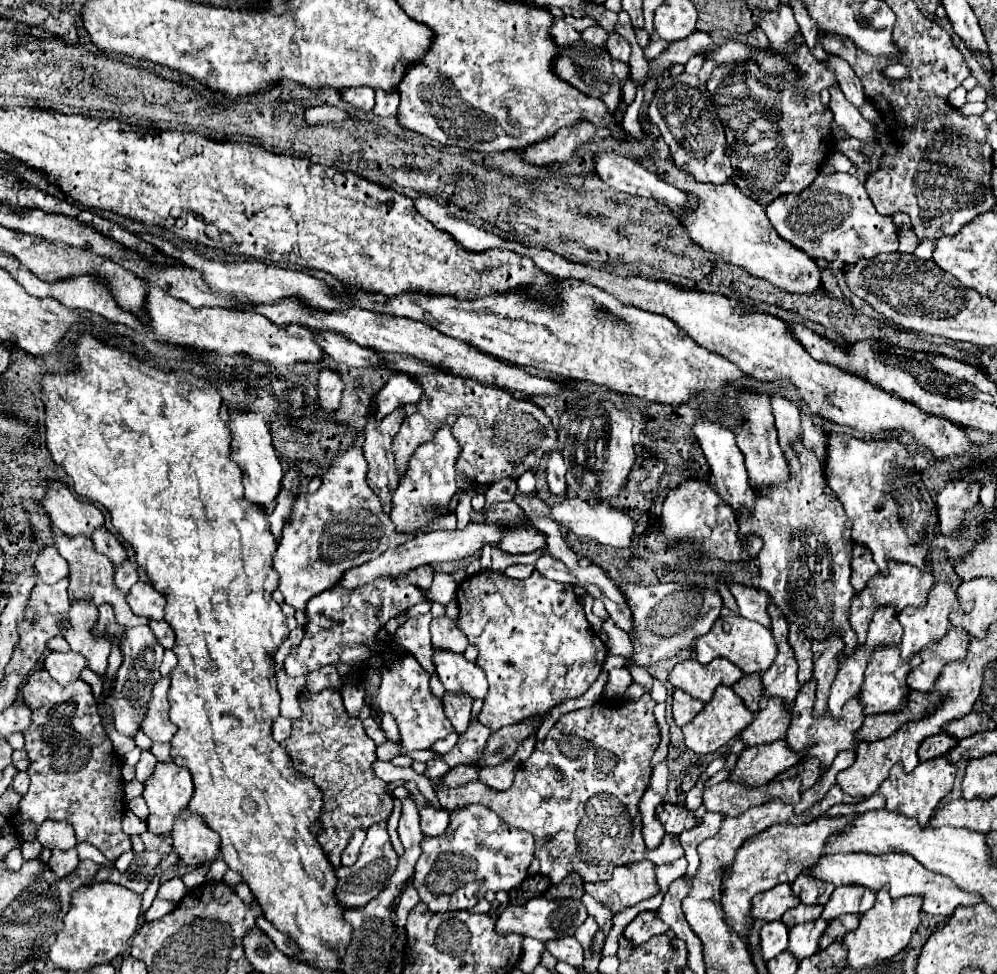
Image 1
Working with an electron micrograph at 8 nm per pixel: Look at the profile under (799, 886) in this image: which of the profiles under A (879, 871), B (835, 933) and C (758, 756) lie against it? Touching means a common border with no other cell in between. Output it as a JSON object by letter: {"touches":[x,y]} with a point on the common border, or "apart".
{"A":{"touches":[820,879]},"B":"apart","C":"apart"}

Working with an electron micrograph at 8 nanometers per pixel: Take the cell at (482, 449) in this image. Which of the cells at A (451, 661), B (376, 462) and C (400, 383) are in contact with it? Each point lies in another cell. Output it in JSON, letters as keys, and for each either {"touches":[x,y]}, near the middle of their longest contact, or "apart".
{"A":"apart","B":{"touches":[392,450]},"C":{"touches":[421,388]}}

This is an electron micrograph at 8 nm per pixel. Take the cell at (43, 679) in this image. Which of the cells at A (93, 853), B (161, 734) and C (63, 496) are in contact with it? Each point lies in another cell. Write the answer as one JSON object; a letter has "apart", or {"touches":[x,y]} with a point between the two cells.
{"A":{"touches":[97,848]},"B":"apart","C":"apart"}

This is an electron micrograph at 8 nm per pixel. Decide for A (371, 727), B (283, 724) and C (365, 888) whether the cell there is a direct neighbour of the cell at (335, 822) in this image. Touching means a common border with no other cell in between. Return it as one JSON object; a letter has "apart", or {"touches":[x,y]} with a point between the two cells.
{"A":{"touches":[366,733]},"B":{"touches":[290,732]},"C":{"touches":[376,823]}}

